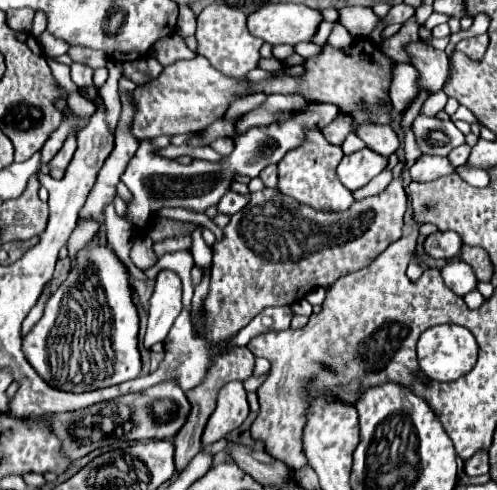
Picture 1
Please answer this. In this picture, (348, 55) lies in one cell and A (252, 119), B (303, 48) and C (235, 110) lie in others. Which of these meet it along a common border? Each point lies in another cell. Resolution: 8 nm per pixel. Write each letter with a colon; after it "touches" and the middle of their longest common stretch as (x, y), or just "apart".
A: touches (291, 94)
B: touches (315, 54)
C: touches (258, 92)

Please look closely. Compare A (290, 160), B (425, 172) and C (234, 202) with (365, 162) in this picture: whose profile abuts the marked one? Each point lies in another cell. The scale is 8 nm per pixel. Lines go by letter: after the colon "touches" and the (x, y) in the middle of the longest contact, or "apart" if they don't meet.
A: touches (339, 178)
B: apart
C: apart

